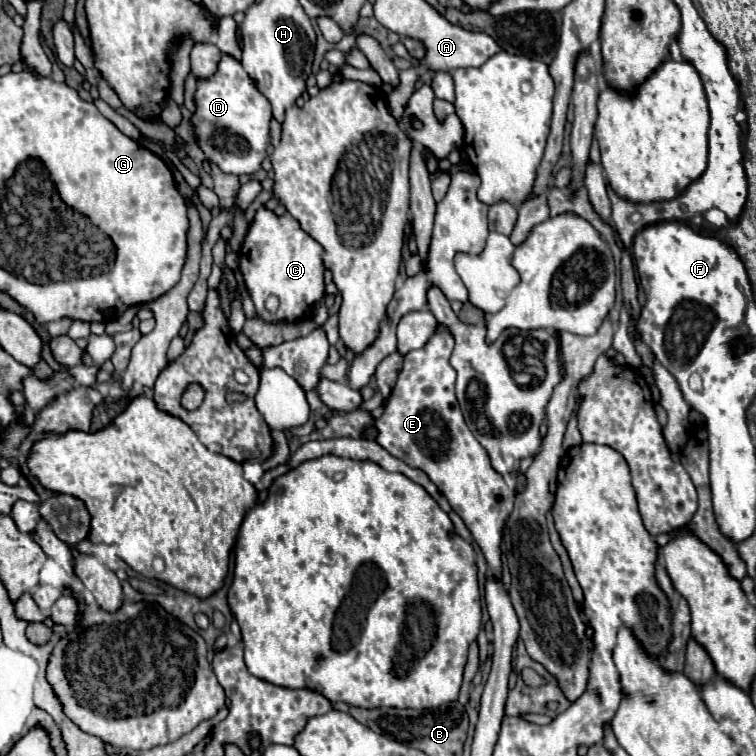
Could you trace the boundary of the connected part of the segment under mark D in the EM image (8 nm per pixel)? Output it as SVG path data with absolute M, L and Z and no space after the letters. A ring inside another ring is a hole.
M222 53L214 75L196 79L196 111L190 117L194 137L206 159L224 173L250 175L260 169L268 147L268 123L272 119L270 101L258 89L258 83L246 73L242 63Z

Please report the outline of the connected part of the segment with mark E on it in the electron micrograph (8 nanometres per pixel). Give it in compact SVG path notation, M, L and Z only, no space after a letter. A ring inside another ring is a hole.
M438 325L436 333L422 349L404 355L402 371L398 373L398 381L390 393L392 401L388 399L382 417L376 421L376 441L388 453L402 459L410 467L420 467L426 471L426 475L448 499L452 509L464 519L474 541L480 545L492 573L500 577L502 527L506 517L512 513L516 493L504 483L502 475L496 475L496 471L492 471L484 447L476 443L476 437L464 423L454 393L456 371L448 363L452 349L452 333L444 325Z

